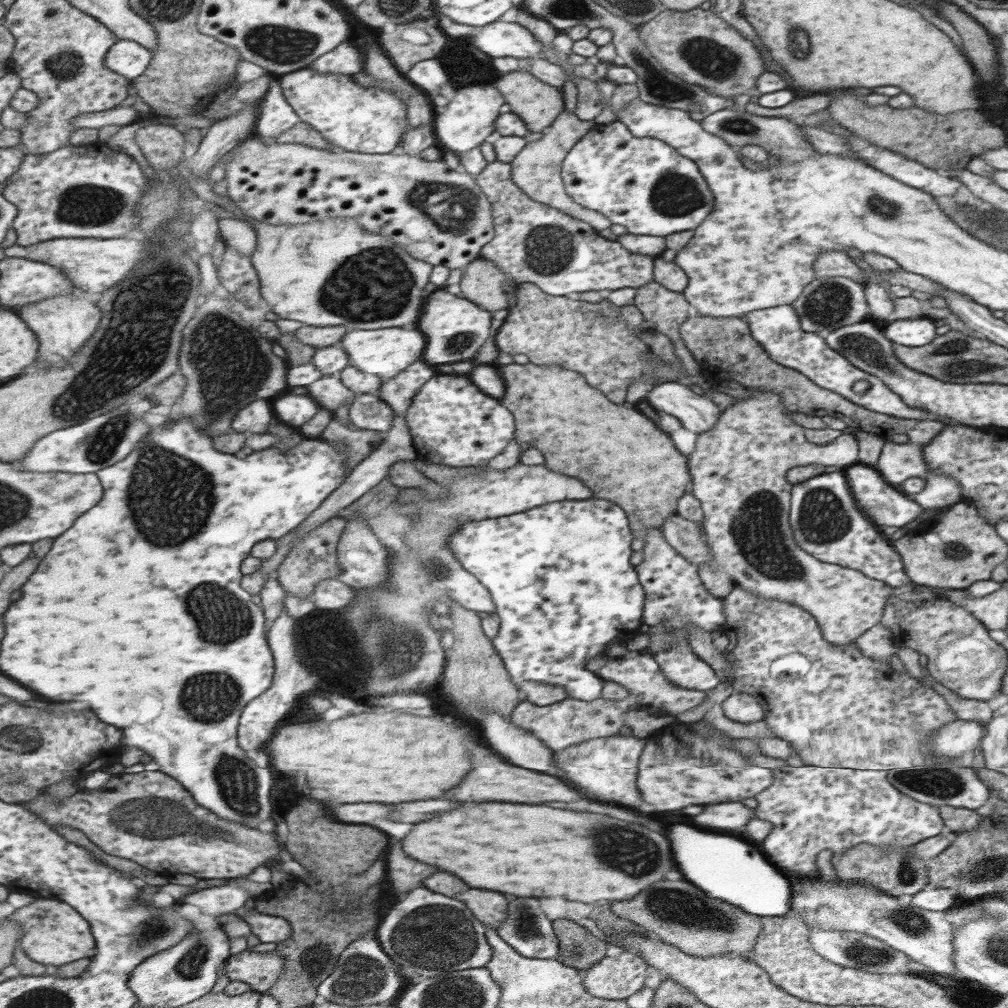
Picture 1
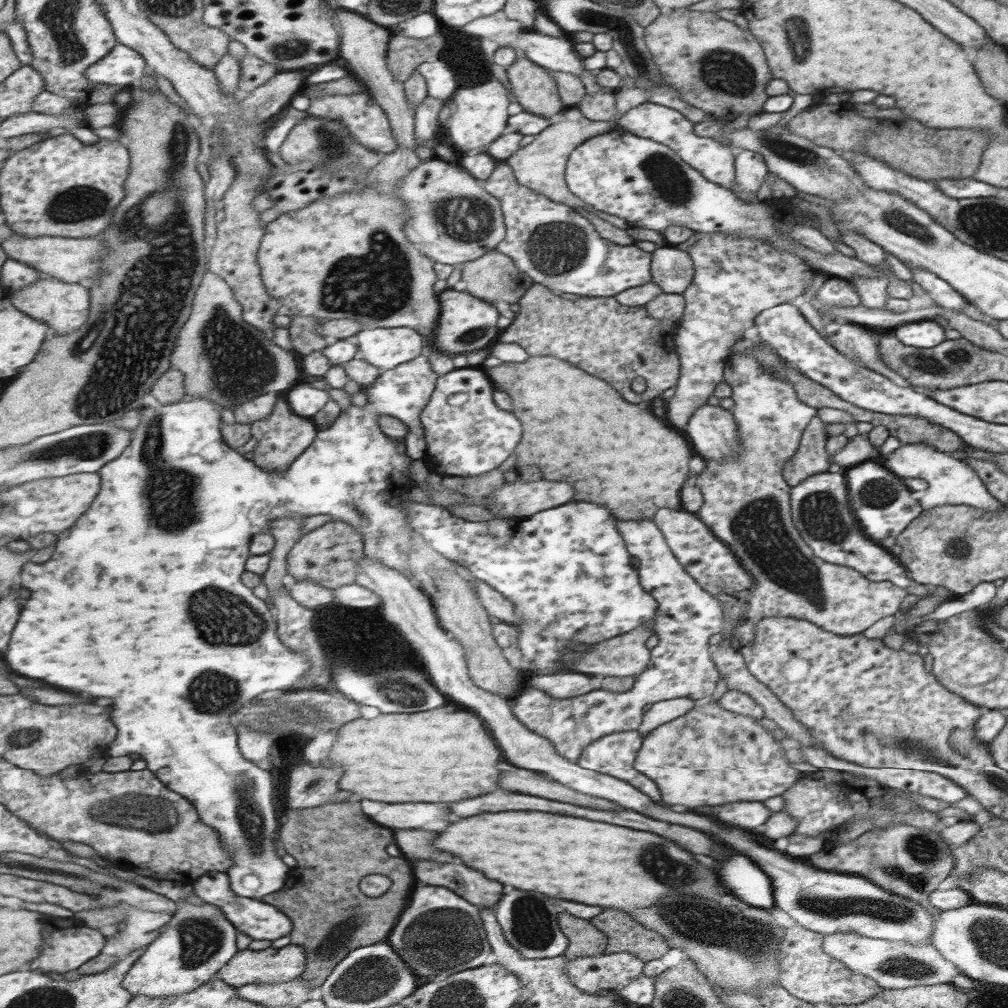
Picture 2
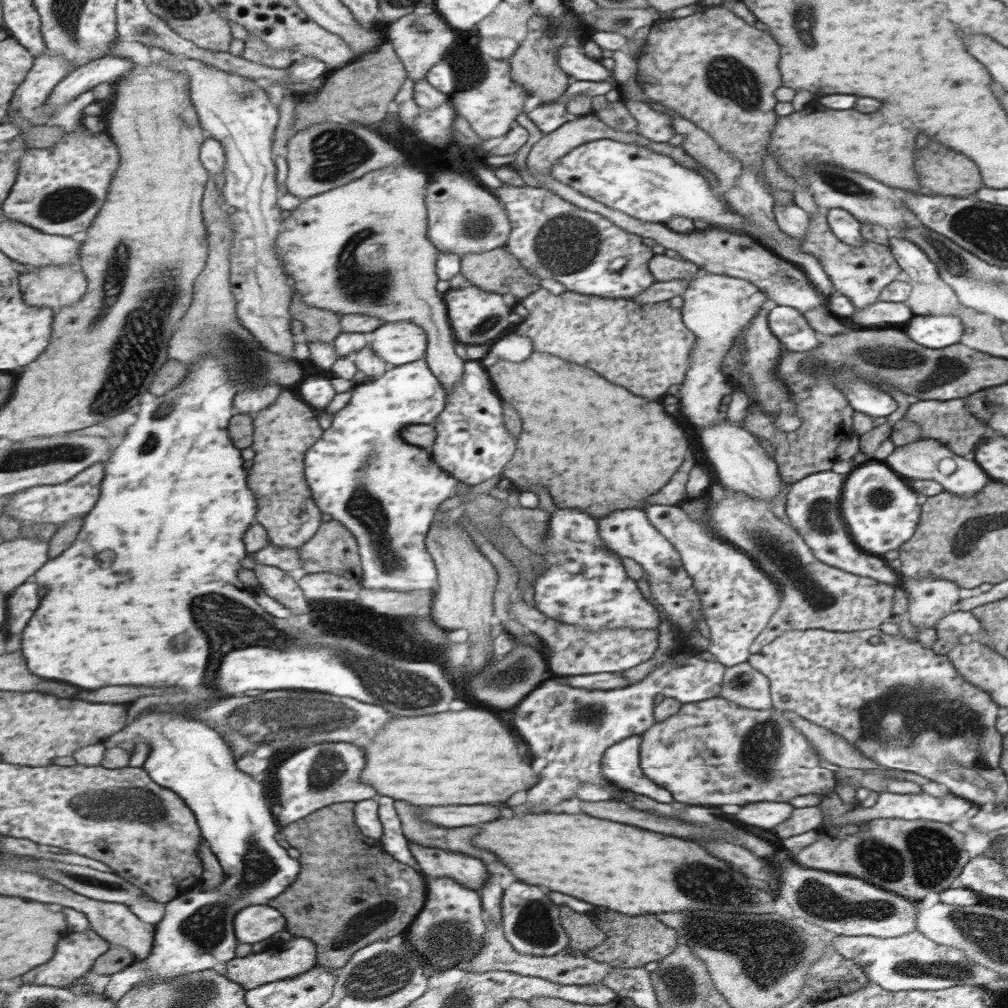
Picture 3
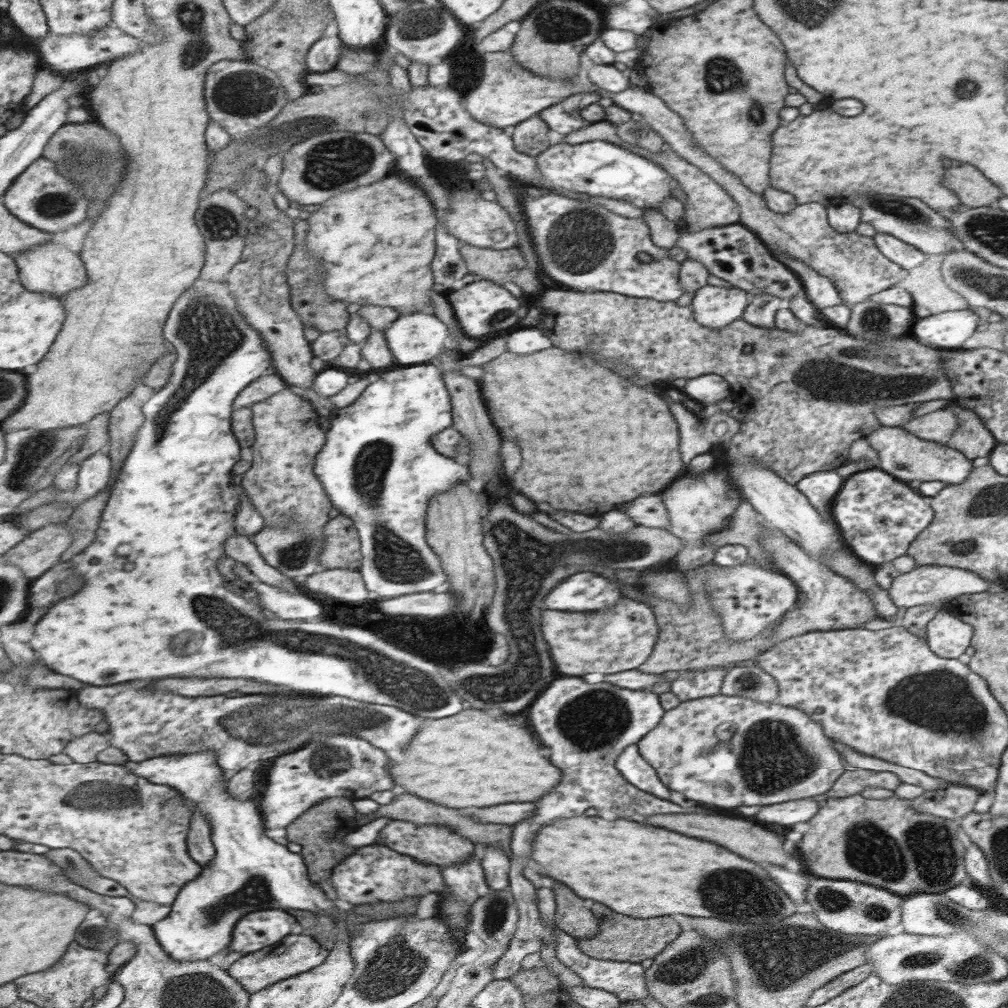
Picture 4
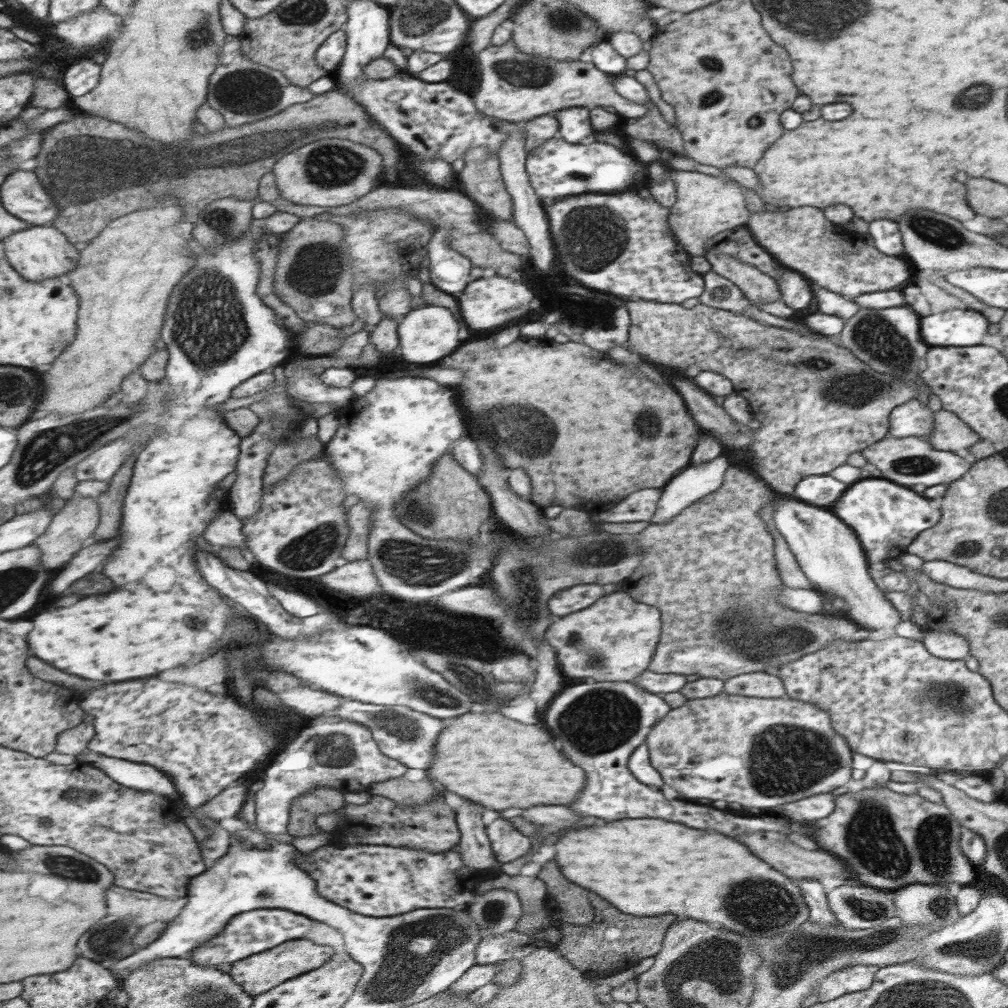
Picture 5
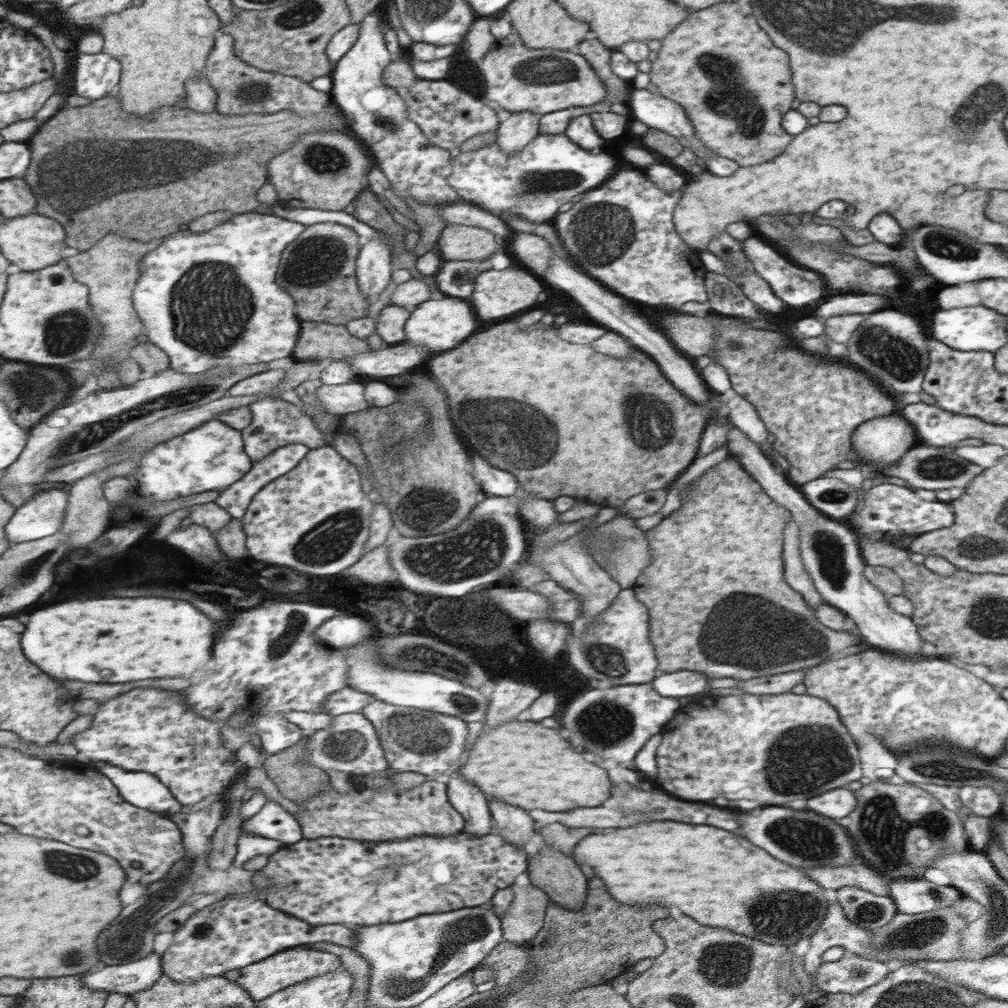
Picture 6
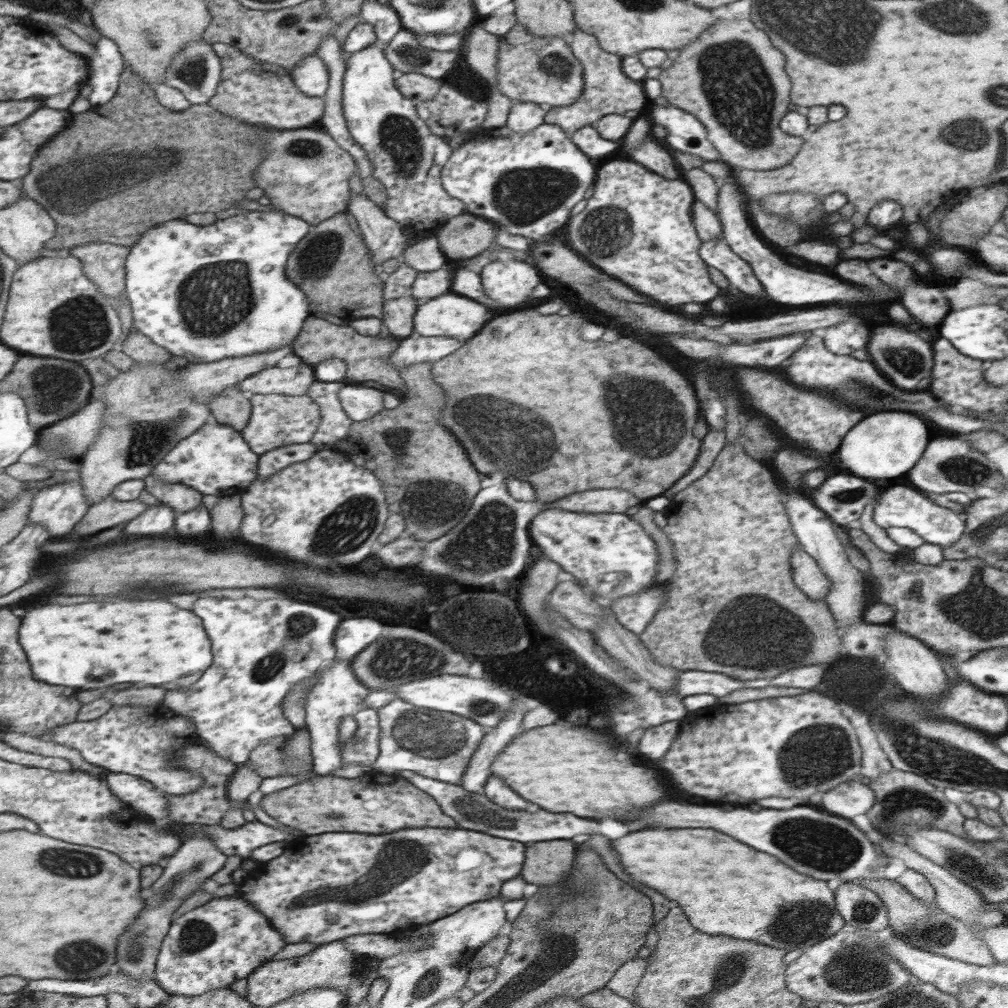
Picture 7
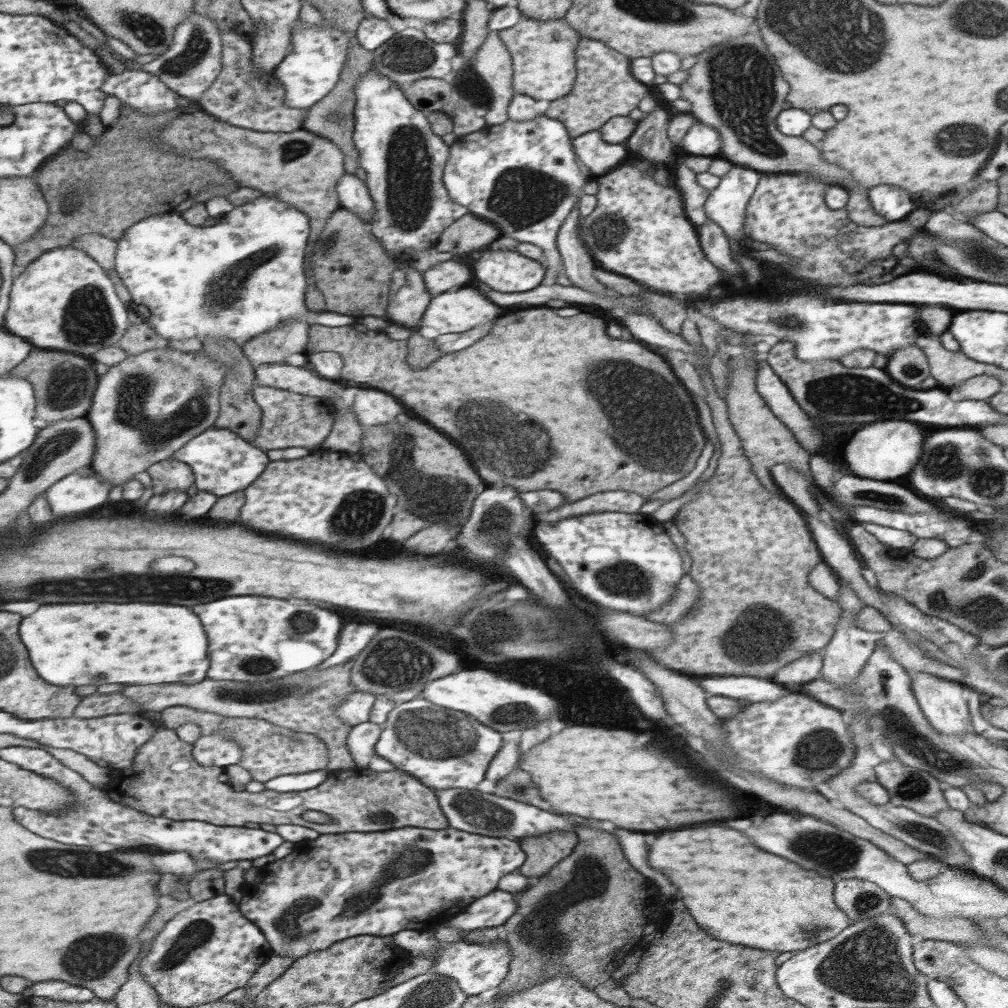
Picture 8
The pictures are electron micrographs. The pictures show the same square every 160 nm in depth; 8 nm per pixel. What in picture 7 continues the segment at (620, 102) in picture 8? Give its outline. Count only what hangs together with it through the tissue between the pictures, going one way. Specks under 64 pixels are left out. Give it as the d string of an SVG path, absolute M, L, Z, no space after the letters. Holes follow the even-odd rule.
M581 29L574 32L571 38L570 51L582 65L584 91L575 103L566 107L551 107L543 117L543 123L556 124L566 133L571 134L587 124L597 123L602 116L610 114L623 115L630 110L641 111L647 104L648 98L641 88L641 84L631 80L622 71L622 57L615 53L608 53L599 44L598 39L591 33Z

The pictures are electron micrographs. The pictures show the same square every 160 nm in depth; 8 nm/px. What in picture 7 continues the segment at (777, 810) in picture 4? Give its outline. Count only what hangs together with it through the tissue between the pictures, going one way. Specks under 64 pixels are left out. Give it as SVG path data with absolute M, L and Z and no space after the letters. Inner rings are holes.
M859 778L838 784L837 788L831 788L829 792L825 791L817 807L849 820L869 811L873 804L874 792L869 785L862 784Z

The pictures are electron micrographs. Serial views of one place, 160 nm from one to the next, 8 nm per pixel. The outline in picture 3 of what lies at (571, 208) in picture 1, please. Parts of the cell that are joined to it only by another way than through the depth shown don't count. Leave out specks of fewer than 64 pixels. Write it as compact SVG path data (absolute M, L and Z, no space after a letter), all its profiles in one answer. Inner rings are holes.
M592 113L577 117L573 116L569 122L564 122L561 126L559 126L559 128L553 130L553 132L543 134L538 142L535 143L534 149L530 150L528 156L525 158L525 166L527 166L527 170L529 170L529 174L531 174L531 176L533 173L551 175L550 168L554 160L566 155L572 148L575 148L580 144L599 139L611 139L628 142L629 144L637 144L639 146L644 146L645 148L650 148L653 152L658 152L659 154L664 154L665 156L671 156L674 160L686 165L687 168L694 169L695 172L699 172L705 176L706 180L711 184L711 187L713 187L713 191L715 191L715 186L717 185L716 176L707 169L702 169L699 165L696 165L695 160L691 159L689 155L686 155L680 146L672 146L668 143L656 143L647 140L647 138L641 136L635 131L619 132L618 130L613 130L613 128L609 128L609 126L603 124L603 122L601 122L599 118Z

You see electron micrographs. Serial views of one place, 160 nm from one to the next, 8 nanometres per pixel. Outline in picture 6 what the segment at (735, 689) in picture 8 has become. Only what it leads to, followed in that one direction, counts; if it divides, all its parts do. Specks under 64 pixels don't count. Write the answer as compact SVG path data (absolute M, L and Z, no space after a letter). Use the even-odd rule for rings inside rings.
M681 669L670 673L657 673L650 682L659 696L671 696L672 699L681 696L700 695L702 690L708 690L708 676L697 671Z

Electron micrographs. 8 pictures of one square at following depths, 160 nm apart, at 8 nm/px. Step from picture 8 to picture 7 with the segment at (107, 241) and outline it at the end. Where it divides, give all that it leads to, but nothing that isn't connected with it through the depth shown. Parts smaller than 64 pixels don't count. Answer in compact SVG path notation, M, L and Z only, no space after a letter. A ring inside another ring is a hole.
M90 242L87 245L74 246L70 253L79 257L85 272L96 282L99 290L112 298L126 293L126 260L131 249L107 242Z

